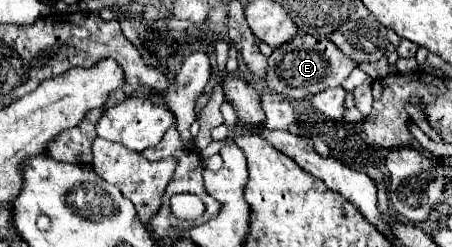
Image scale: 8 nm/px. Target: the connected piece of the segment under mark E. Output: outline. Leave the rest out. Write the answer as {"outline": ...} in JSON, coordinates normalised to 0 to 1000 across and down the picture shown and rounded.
{"outline":[[[655,146],[646,170],[611,194],[593,235],[588,340],[602,372],[628,381],[633,397],[681,397],[717,356],[757,348],[761,324],[792,259],[757,219],[721,146]]]}

